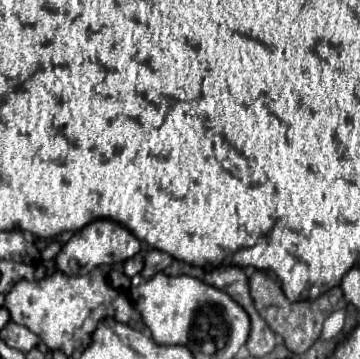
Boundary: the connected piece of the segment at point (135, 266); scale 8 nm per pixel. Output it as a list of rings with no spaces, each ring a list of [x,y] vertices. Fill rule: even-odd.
[[[142,255],[128,259],[128,261],[124,263],[124,273],[126,273],[130,279],[136,277],[142,269],[144,269],[144,259],[142,259]]]

